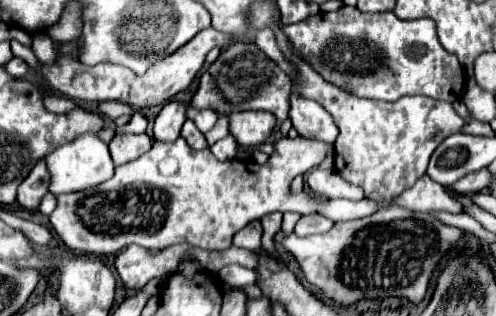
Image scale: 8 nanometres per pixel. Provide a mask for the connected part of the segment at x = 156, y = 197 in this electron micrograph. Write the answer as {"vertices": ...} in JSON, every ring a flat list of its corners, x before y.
{"vertices":[[179,136,175,142,155,142,153,148,135,162,115,168,111,180,87,188,85,192,71,192,57,196,57,208,49,216,55,232,73,252,113,254,129,244,161,250,171,244,195,244,199,248,229,248,231,238,247,222,259,220,271,212,299,212,321,214,333,222,357,220,371,216,387,206,401,206,411,212,447,210,461,214,463,208,445,190,445,186,421,176,411,188,395,196,391,202,375,200,319,200,309,188,301,192,291,190,297,174,317,168,325,158,333,158,333,146,303,136,281,138,275,142,275,154,267,164,259,166,253,160,217,160,209,150,195,152]]}

